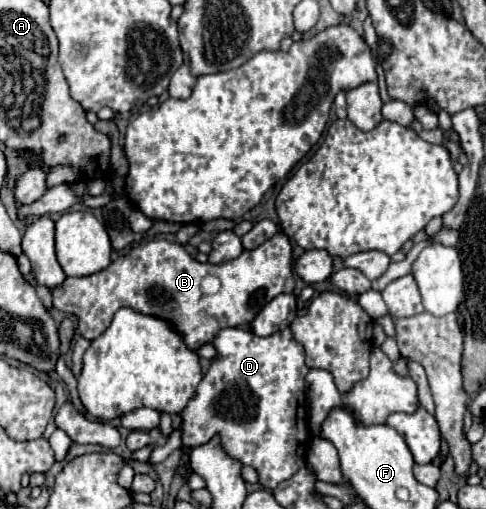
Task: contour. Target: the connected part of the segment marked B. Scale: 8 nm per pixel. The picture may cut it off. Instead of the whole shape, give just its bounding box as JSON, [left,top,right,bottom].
[53,224,295,352]

